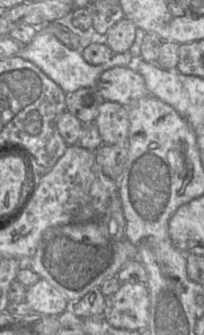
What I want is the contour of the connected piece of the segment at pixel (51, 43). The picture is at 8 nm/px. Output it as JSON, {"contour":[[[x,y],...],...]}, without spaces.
{"contour":[[[39,27],[32,41],[23,45],[18,57],[36,65],[46,76],[55,82],[64,93],[72,93],[81,88],[96,88],[101,74],[116,66],[129,66],[132,56],[129,51],[114,53],[110,60],[102,65],[91,65],[81,55],[81,50],[70,49],[58,40],[46,27]]]}

